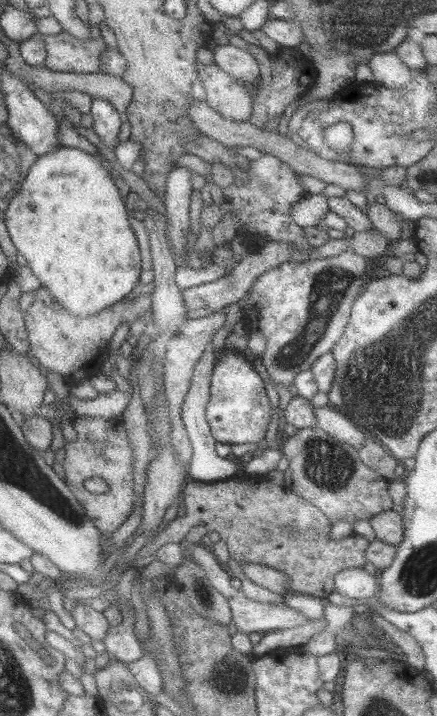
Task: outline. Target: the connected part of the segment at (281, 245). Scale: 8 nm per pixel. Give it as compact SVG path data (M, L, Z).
M268 241L264 246L260 247L258 253L246 253L236 264L235 267L222 278L214 280L214 282L207 282L193 286L188 290L182 290L183 299L187 304L189 310L208 307L212 311L219 308L230 306L230 304L237 303L244 298L248 290L251 289L253 282L267 270L272 270L280 266L283 262L288 262L293 258L293 248L291 244L286 241Z

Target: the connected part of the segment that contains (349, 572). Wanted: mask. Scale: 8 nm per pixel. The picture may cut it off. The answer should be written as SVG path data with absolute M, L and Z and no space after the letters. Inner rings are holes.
M364 567L348 568L341 570L334 579L335 592L340 595L357 599L363 602L372 599L379 593L378 580L379 571L376 574L369 574Z

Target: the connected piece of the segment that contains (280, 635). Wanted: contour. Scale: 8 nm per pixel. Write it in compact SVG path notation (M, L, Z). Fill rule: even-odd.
M326 617L312 620L310 623L285 630L268 632L258 644L253 645L252 657L262 656L270 651L282 648L303 646L318 633L322 633L326 626Z

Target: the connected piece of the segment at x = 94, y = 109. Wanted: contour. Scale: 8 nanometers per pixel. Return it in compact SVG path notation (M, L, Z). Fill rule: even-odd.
M92 98L91 116L94 118L92 129L98 134L106 148L115 149L120 144L120 126L124 121L112 104L100 98Z

